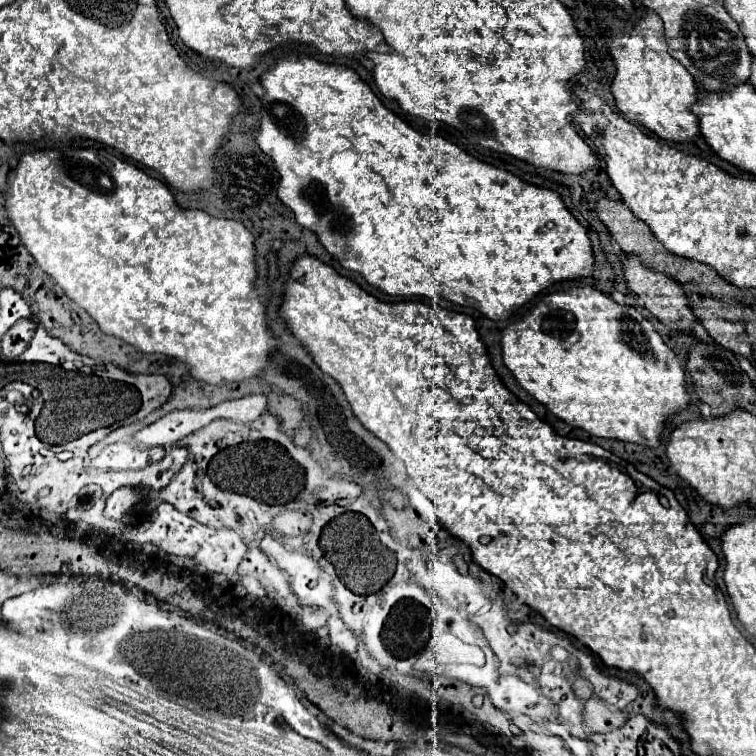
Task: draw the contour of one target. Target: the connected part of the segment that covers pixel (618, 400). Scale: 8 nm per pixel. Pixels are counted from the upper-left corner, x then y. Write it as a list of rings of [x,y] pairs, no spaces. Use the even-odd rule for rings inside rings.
[[[575,286],[545,294],[537,300],[537,310],[527,310],[525,316],[519,318],[519,324],[509,324],[501,330],[501,352],[505,366],[535,400],[545,404],[557,418],[593,436],[655,448],[659,446],[667,416],[689,404],[685,368],[649,320],[635,306],[619,304],[591,286]]]

